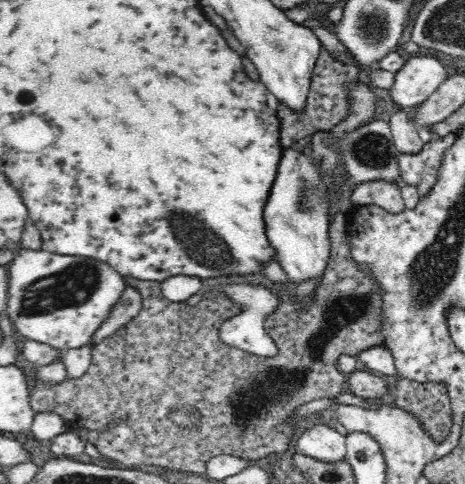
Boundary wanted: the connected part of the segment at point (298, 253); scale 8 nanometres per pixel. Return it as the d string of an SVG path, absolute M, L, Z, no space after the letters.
M283 149L274 182L272 182L272 192L270 200L264 206L264 226L266 230L266 239L270 242L271 248L275 251L275 259L282 267L292 282L302 280L316 280L326 271L329 258L333 256L333 242L329 238L328 228L328 210L330 210L330 190L326 187L329 178L320 180L318 177L318 168L314 166L314 160L310 157L309 150L304 153L294 151L293 149Z

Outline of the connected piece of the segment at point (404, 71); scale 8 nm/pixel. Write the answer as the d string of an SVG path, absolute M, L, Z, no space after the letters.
M415 52L407 60L404 59L402 67L394 72L394 82L388 88L388 96L399 110L417 106L446 80L448 74L443 61L436 56L421 56Z

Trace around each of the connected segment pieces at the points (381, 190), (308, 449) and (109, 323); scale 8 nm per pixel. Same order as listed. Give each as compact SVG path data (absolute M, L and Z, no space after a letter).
M368 181L353 188L351 201L356 206L376 204L386 212L396 214L404 210L400 188L386 181Z
M323 424L305 430L297 440L297 446L303 455L330 463L344 461L347 453L345 437Z
M127 284L123 290L120 301L114 310L110 312L110 316L104 321L104 324L93 334L92 344L104 340L104 338L113 339L118 331L126 322L130 322L131 317L140 313L143 308L143 299L140 291L131 284Z

